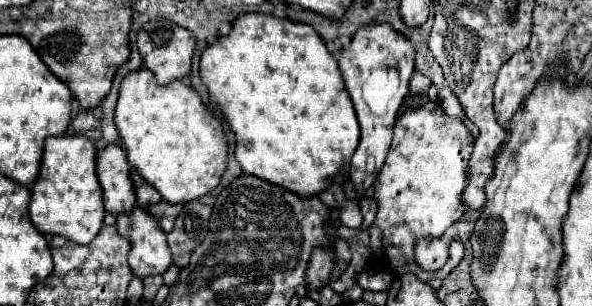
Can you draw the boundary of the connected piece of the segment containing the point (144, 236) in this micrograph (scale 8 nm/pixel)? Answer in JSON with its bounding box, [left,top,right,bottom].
[116,208,172,278]

